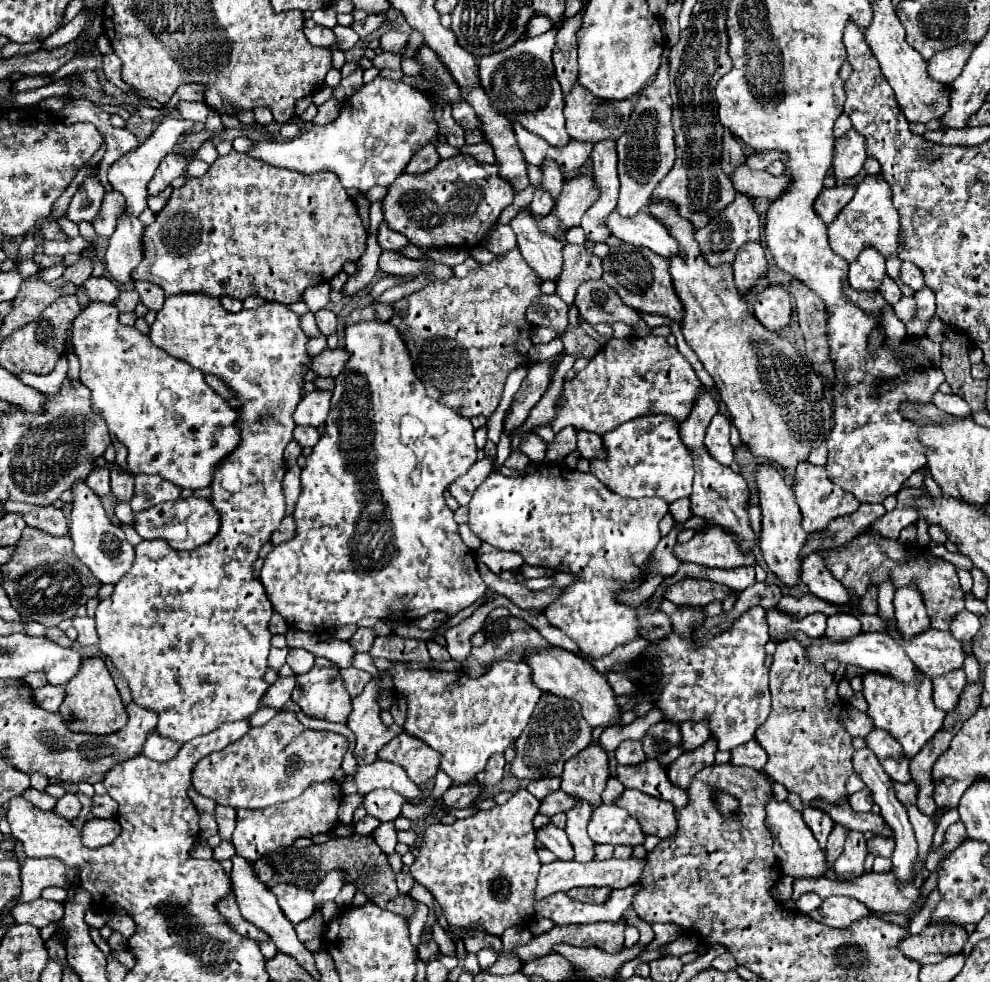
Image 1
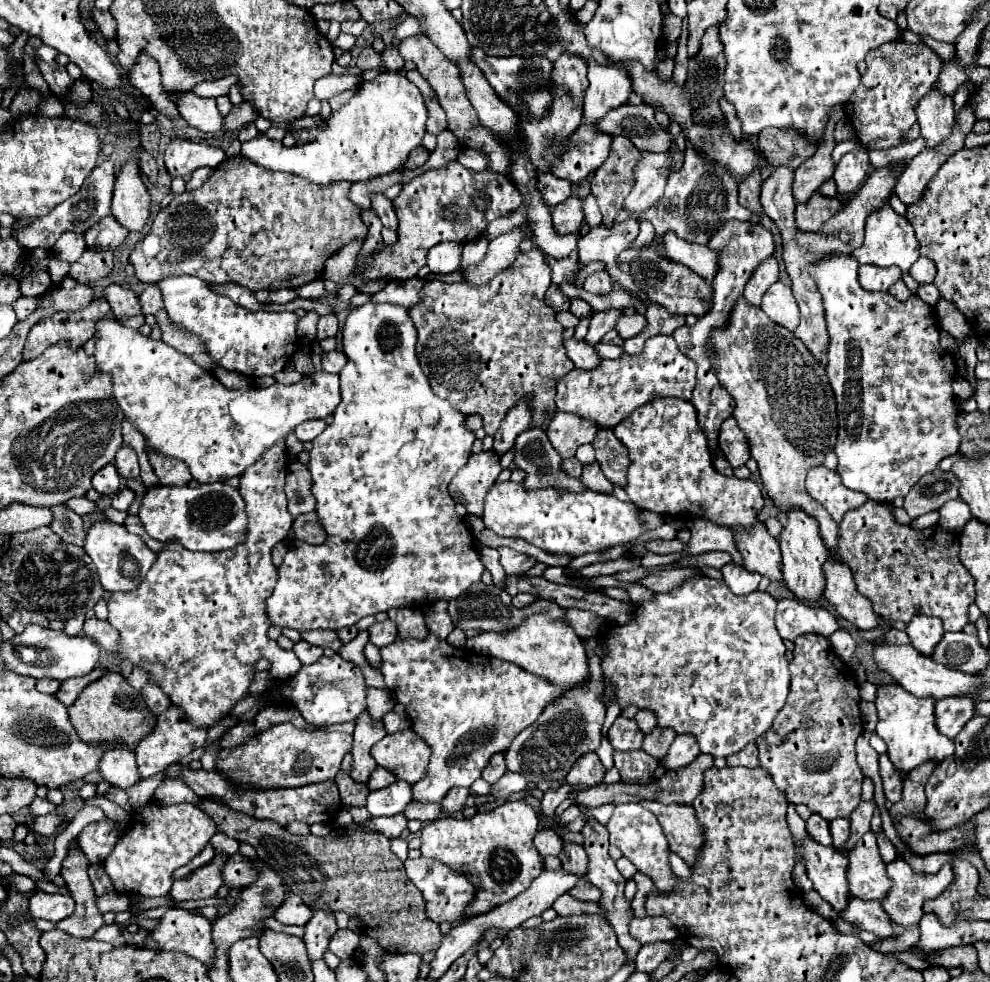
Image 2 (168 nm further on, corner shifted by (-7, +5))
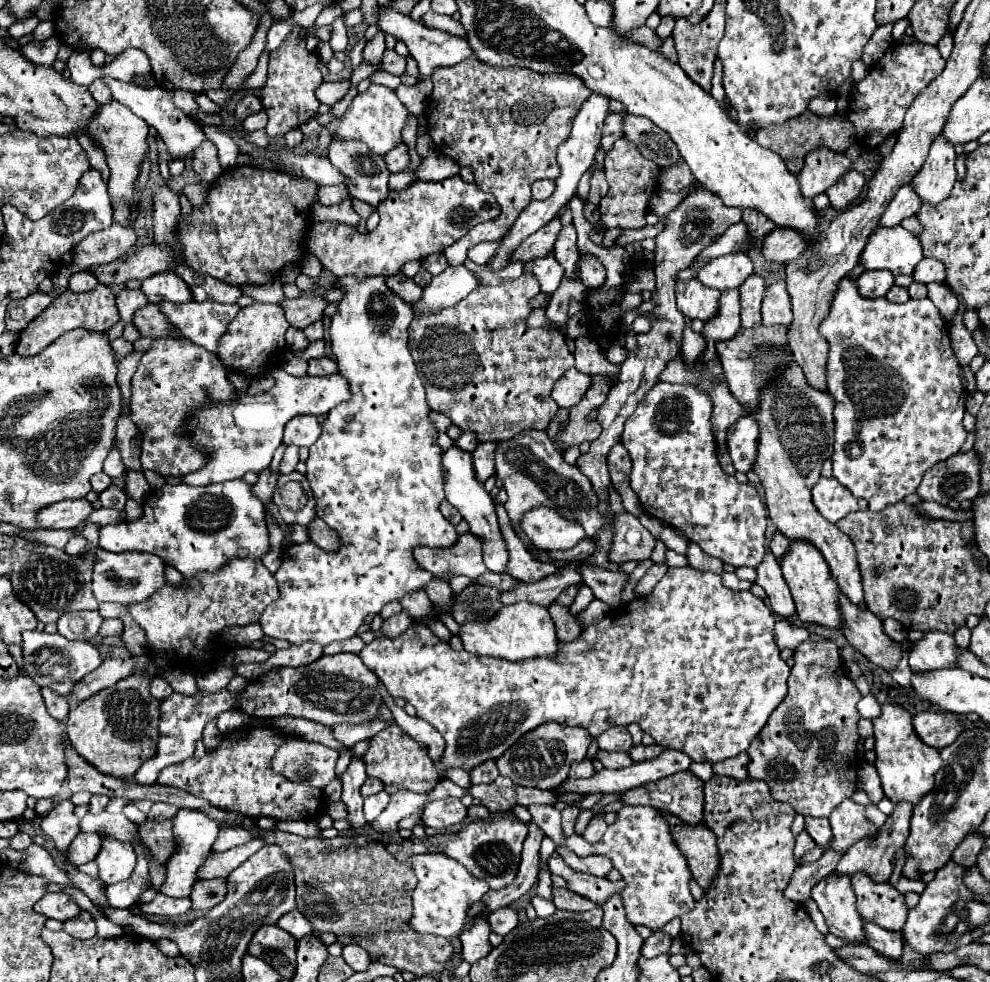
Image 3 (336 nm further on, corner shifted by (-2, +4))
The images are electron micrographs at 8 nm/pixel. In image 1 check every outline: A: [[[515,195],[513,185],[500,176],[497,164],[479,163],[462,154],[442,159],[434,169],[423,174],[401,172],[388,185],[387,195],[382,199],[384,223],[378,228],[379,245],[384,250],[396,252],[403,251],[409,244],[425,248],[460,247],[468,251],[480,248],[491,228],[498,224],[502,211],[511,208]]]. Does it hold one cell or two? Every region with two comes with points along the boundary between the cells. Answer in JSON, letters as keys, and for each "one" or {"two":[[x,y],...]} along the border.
{"A":{"two":[[385,221],[392,230],[400,232],[410,243]]}}

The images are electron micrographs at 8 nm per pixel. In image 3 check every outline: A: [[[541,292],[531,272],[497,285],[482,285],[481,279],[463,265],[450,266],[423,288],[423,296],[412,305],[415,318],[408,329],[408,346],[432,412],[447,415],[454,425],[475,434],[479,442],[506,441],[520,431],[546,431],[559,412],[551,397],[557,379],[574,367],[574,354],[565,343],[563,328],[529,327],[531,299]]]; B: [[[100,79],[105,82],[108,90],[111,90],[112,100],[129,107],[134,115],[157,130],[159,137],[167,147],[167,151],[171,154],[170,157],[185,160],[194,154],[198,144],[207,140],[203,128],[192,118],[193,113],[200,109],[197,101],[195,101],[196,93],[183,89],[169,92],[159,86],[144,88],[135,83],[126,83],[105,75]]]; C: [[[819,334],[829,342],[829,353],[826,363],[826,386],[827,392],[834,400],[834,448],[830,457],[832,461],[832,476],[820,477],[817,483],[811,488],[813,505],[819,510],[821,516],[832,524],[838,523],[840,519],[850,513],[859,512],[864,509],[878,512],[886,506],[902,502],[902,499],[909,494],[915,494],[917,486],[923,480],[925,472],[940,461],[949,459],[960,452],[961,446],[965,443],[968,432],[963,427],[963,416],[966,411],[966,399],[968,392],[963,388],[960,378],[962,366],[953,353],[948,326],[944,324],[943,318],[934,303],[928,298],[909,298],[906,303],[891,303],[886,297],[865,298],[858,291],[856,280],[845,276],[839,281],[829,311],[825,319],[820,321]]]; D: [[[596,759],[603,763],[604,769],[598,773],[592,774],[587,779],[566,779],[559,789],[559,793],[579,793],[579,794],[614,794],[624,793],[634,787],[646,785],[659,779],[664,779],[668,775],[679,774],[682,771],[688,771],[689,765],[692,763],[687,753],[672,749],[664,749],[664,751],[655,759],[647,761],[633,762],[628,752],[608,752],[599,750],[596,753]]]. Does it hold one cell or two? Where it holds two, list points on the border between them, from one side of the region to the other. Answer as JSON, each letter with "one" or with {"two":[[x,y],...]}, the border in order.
{"A":{"two":[[482,285],[479,285],[451,306],[444,306],[439,310],[432,310],[417,315]]},"B":{"two":[[173,92],[171,96],[172,104],[191,116]]},"C":{"two":[[832,476],[853,494],[864,498],[868,507]]},"D":{"two":[[633,764],[615,769],[604,768]]}}

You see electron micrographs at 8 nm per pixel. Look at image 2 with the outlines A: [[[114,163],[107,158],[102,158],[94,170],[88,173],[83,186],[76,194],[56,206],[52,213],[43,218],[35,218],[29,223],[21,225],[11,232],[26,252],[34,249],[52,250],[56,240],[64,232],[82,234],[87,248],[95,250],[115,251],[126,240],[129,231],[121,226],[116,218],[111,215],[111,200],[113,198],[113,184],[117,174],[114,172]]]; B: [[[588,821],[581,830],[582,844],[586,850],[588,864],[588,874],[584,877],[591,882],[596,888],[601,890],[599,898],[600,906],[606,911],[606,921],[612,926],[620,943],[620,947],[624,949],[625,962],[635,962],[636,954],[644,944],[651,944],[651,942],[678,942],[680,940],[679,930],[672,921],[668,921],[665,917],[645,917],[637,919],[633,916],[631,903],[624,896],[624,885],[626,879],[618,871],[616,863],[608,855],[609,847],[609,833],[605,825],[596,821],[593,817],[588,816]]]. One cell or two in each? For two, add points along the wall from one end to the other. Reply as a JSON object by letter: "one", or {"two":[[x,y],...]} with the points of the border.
{"A":{"two":[[110,215],[106,215],[92,225],[84,234]]},"B":{"two":[[634,916],[628,923],[628,932],[643,944]]}}

